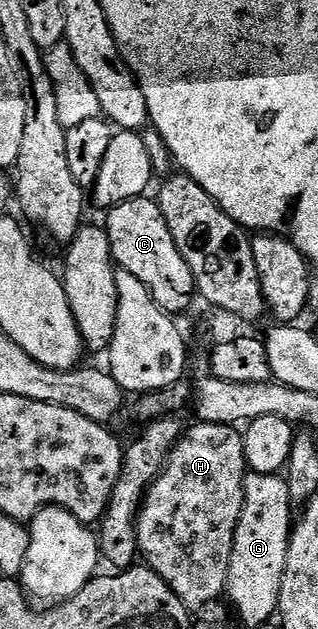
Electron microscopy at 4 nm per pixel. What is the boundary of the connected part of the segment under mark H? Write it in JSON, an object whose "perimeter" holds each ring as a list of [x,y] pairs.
{"perimeter":[[[198,421],[184,431],[162,468],[160,476],[145,492],[145,503],[137,516],[137,549],[144,565],[154,570],[183,600],[191,612],[209,606],[227,590],[229,561],[235,540],[235,528],[243,510],[245,491],[245,439],[240,429],[221,422]]]}

